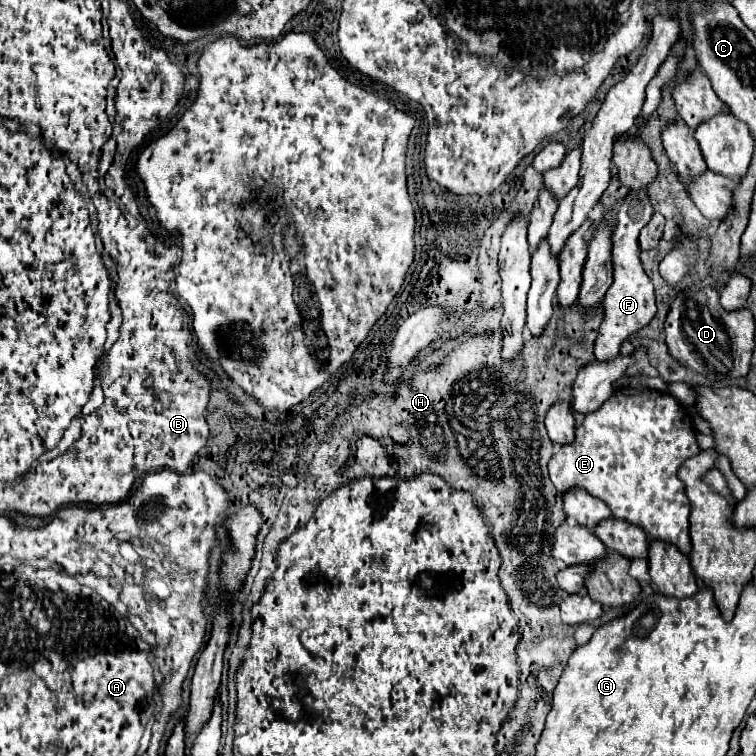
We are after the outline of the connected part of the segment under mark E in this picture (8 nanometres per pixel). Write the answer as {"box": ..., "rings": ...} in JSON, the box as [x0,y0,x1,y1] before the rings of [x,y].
{"box":[547,388,699,554],"rings":[[[619,388],[605,400],[595,412],[585,414],[581,426],[577,426],[575,440],[571,444],[563,444],[555,448],[547,470],[549,478],[559,492],[565,492],[569,486],[585,488],[589,494],[601,498],[615,518],[623,518],[647,534],[673,542],[683,554],[691,552],[689,542],[689,512],[691,504],[685,496],[683,482],[677,478],[679,466],[699,454],[699,446],[695,442],[695,430],[689,414],[679,406],[679,402],[659,390],[629,390]]]}

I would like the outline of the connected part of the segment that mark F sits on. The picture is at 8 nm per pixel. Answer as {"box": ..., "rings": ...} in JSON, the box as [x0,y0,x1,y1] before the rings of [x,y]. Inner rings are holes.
{"box":[595,190,657,362],"rings":[[[645,190],[629,192],[617,212],[617,224],[615,224],[615,232],[613,232],[613,270],[615,270],[613,278],[615,280],[603,300],[605,318],[599,328],[599,336],[595,340],[595,358],[601,362],[609,362],[615,356],[619,356],[621,344],[625,340],[629,340],[629,336],[635,330],[649,324],[657,312],[653,284],[647,278],[647,274],[643,272],[641,262],[639,262],[641,248],[639,248],[639,240],[637,240],[641,228],[651,220],[651,216],[653,216],[653,206],[651,206],[651,200]]]}

